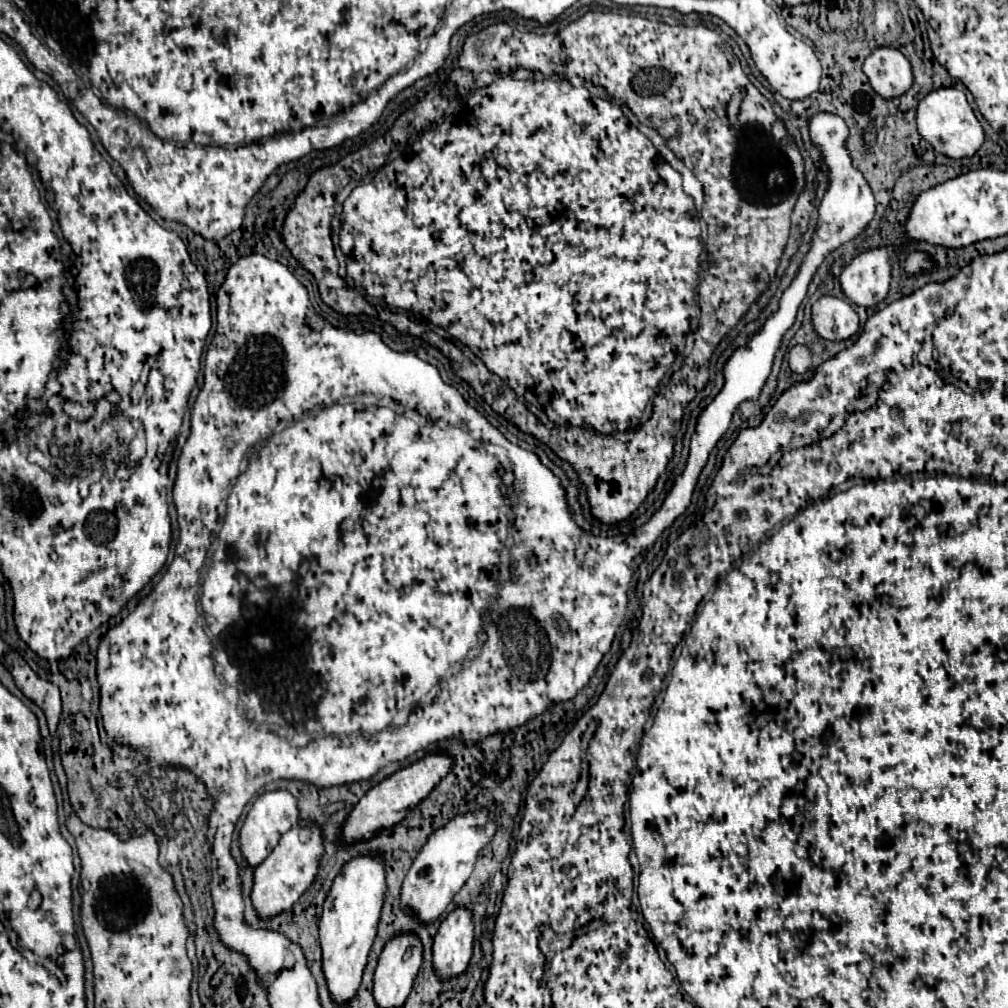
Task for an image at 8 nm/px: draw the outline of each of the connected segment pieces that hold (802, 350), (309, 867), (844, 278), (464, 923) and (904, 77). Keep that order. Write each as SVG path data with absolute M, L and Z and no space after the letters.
M794 346L790 350L788 362L790 362L790 370L794 370L796 374L804 374L812 364L812 354L806 346Z
M298 822L292 826L278 842L278 846L268 854L268 858L254 868L254 888L252 904L256 912L266 916L276 916L288 910L314 882L320 858L324 856L324 836L314 822Z
M876 248L864 252L842 270L840 284L850 302L870 308L886 298L890 286L892 252L894 248Z
M456 908L442 922L434 936L434 968L442 978L458 976L468 968L474 942L474 918L470 910Z
M880 46L864 60L864 74L882 98L902 96L912 86L912 68L902 52Z

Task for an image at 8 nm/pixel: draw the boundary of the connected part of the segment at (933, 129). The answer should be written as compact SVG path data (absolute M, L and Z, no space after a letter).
M942 88L934 90L924 96L918 104L918 134L932 144L932 148L948 158L966 158L974 156L976 150L984 142L982 124L976 120L966 96L956 88Z

